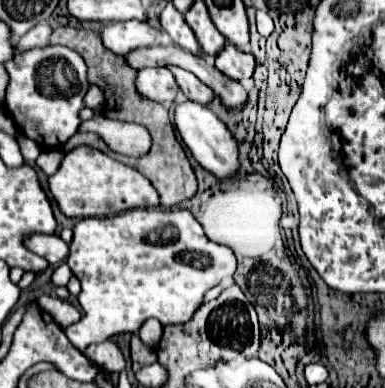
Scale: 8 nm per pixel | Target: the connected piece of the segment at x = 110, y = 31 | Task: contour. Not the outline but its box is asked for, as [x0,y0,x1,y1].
[99,20,155,56]

